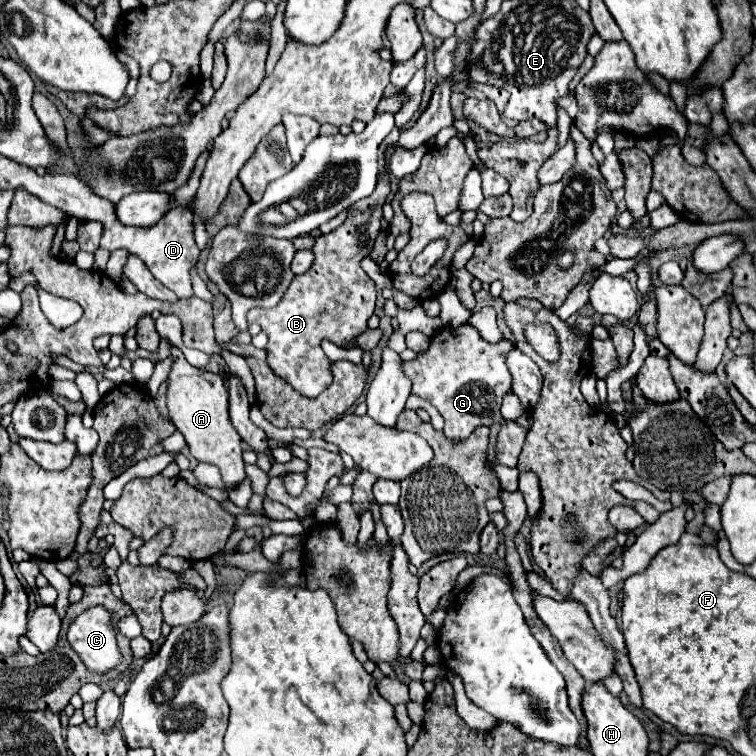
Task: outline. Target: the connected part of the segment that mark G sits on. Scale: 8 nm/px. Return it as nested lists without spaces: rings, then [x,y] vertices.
[[[471,326],[443,328],[431,338],[429,350],[417,354],[415,360],[403,362],[403,374],[411,380],[411,394],[429,400],[445,418],[443,434],[449,440],[467,440],[479,426],[501,424],[501,400],[511,392],[511,374],[507,368],[507,352],[513,342],[503,338],[497,344],[487,342]]]

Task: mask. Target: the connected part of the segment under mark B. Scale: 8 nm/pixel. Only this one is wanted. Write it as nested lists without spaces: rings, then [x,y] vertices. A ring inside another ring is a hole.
[[[391,146],[383,152],[383,172],[379,174],[375,192],[357,200],[349,208],[349,216],[339,228],[315,238],[313,266],[305,274],[293,278],[281,302],[271,310],[255,308],[247,312],[247,322],[257,322],[269,336],[267,364],[303,396],[317,396],[331,384],[331,360],[321,350],[321,340],[329,338],[341,348],[351,348],[351,340],[367,328],[367,320],[375,310],[377,288],[375,282],[363,272],[361,260],[373,252],[375,240],[381,232],[381,210],[391,192],[391,152]]]

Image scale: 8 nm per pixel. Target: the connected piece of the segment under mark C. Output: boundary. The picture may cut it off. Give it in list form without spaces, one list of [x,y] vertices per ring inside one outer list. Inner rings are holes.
[[[91,606],[81,612],[71,622],[67,640],[89,672],[105,674],[121,662],[113,612],[105,606]]]

